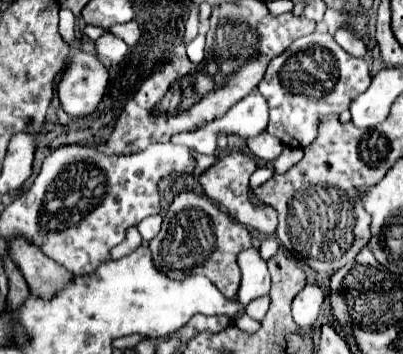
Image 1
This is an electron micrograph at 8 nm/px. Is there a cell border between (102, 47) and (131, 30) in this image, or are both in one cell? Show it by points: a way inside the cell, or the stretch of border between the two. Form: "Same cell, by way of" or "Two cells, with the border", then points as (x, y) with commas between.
Two cells, with the border (110, 31), (112, 31), (113, 34), (116, 34), (119, 38), (122, 38), (127, 43), (127, 46), (131, 48)

